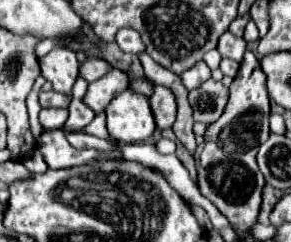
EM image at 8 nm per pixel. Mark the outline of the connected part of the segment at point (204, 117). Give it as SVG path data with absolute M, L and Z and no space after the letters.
M207 79L197 89L189 91L193 119L205 125L215 123L223 115L227 99L229 99L229 87L225 87L221 81Z

